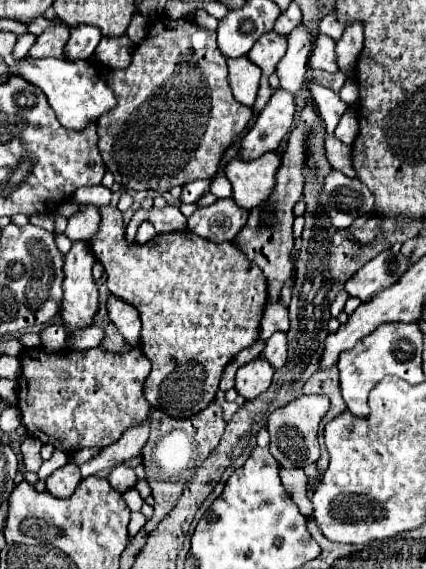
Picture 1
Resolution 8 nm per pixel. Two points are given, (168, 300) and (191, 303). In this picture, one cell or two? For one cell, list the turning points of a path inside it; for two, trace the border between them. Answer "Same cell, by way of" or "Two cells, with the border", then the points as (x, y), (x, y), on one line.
Same cell, by way of (170, 304)

